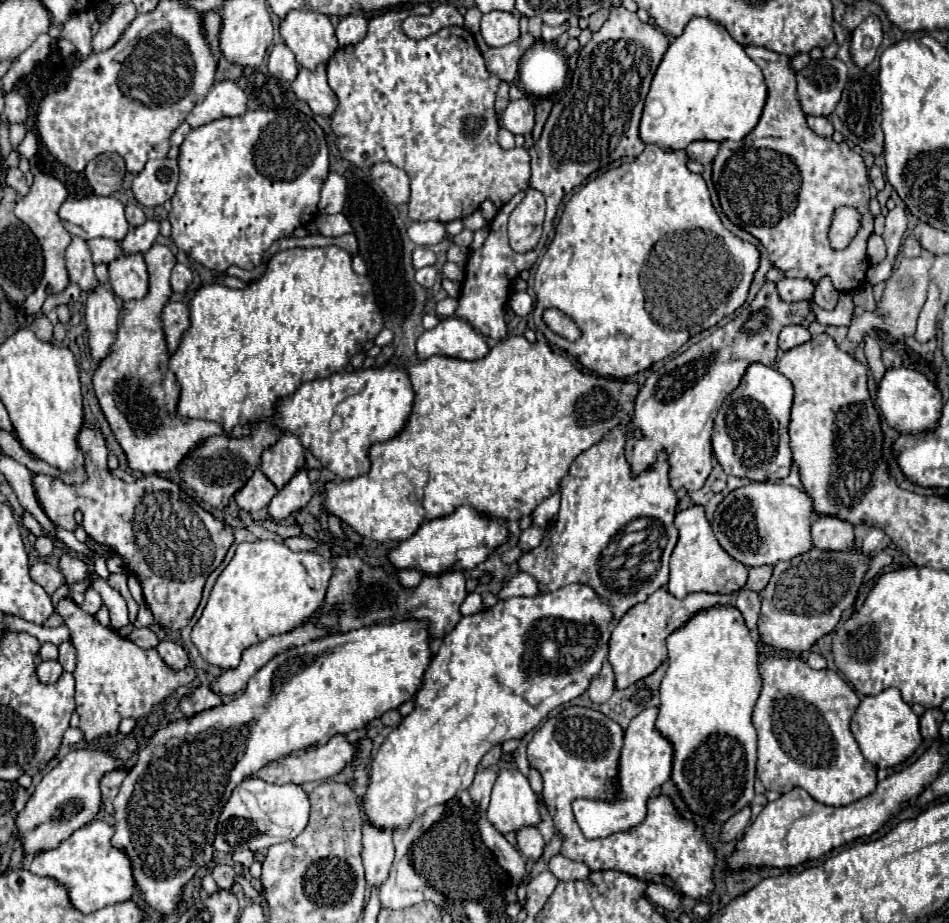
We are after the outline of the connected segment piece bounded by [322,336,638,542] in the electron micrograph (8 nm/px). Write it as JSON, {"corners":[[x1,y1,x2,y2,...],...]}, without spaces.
{"corners":[[510,336,508,340,498,342,484,358,474,360,474,362,448,358,448,356,432,356,418,364,408,364,406,374,414,388,414,404,412,404,412,412,406,420,404,430,386,442,376,442,370,446,368,474,352,478,352,480,330,480,330,482,326,482,324,494,322,494,322,498,324,498,322,506,326,508,328,514,334,514,336,518,340,518,348,526,352,526,360,536,376,540,376,542,406,540,408,536,412,536,412,532,416,532,416,528,422,522,428,522,428,520,434,520,440,516,448,516,458,506,464,506,464,504,472,506,474,510,478,510,486,516,492,516,492,518,520,520,522,516,530,514,544,498,548,498,550,494,554,494,560,488,562,476,568,472,570,464,574,462,574,458,578,454,582,454,584,450,588,450,590,446,600,442,602,436,608,432,608,428,614,428,616,424,628,424,632,420,634,398,638,394,638,386,634,382,620,382,620,380,612,380,612,378,606,380,606,378,582,372,570,362,568,356,554,352,548,344,538,344,538,342,530,344,524,336]]}

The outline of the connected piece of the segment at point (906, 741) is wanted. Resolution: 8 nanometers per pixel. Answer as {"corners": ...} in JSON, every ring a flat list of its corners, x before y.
{"corners":[[888,688,876,696,862,698,856,714,852,716,850,730,868,762,876,768,892,768,904,762,922,742,918,732,918,716,912,712,908,704,904,704,900,692,896,688]]}

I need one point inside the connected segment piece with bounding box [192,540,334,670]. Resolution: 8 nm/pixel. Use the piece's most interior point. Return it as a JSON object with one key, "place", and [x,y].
{"place":[267,589]}

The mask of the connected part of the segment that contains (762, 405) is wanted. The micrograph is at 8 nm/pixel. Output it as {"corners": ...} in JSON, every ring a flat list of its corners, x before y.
{"corners":[[750,364,740,386,726,396,712,430,712,452,726,474,754,482,778,482,790,474,790,408,792,382,774,368]]}

